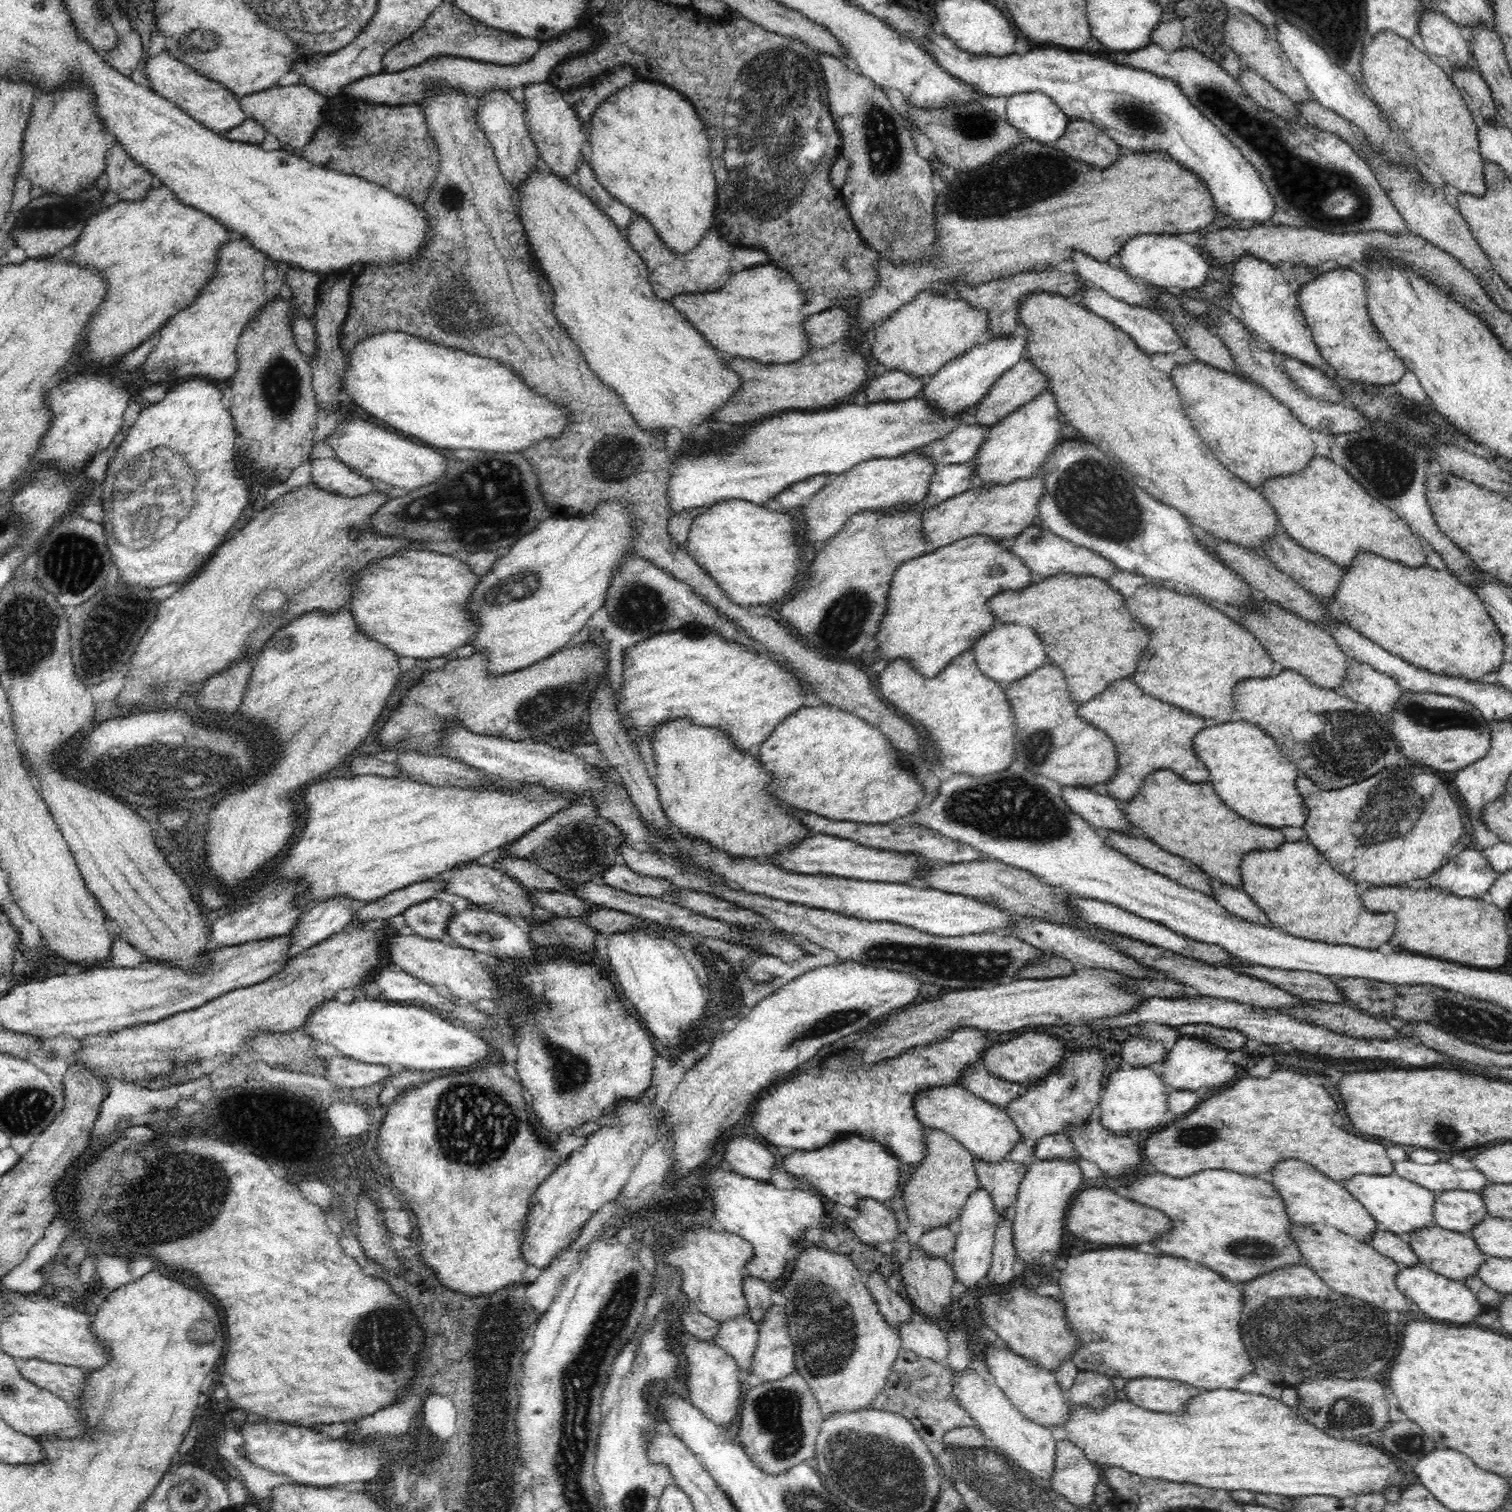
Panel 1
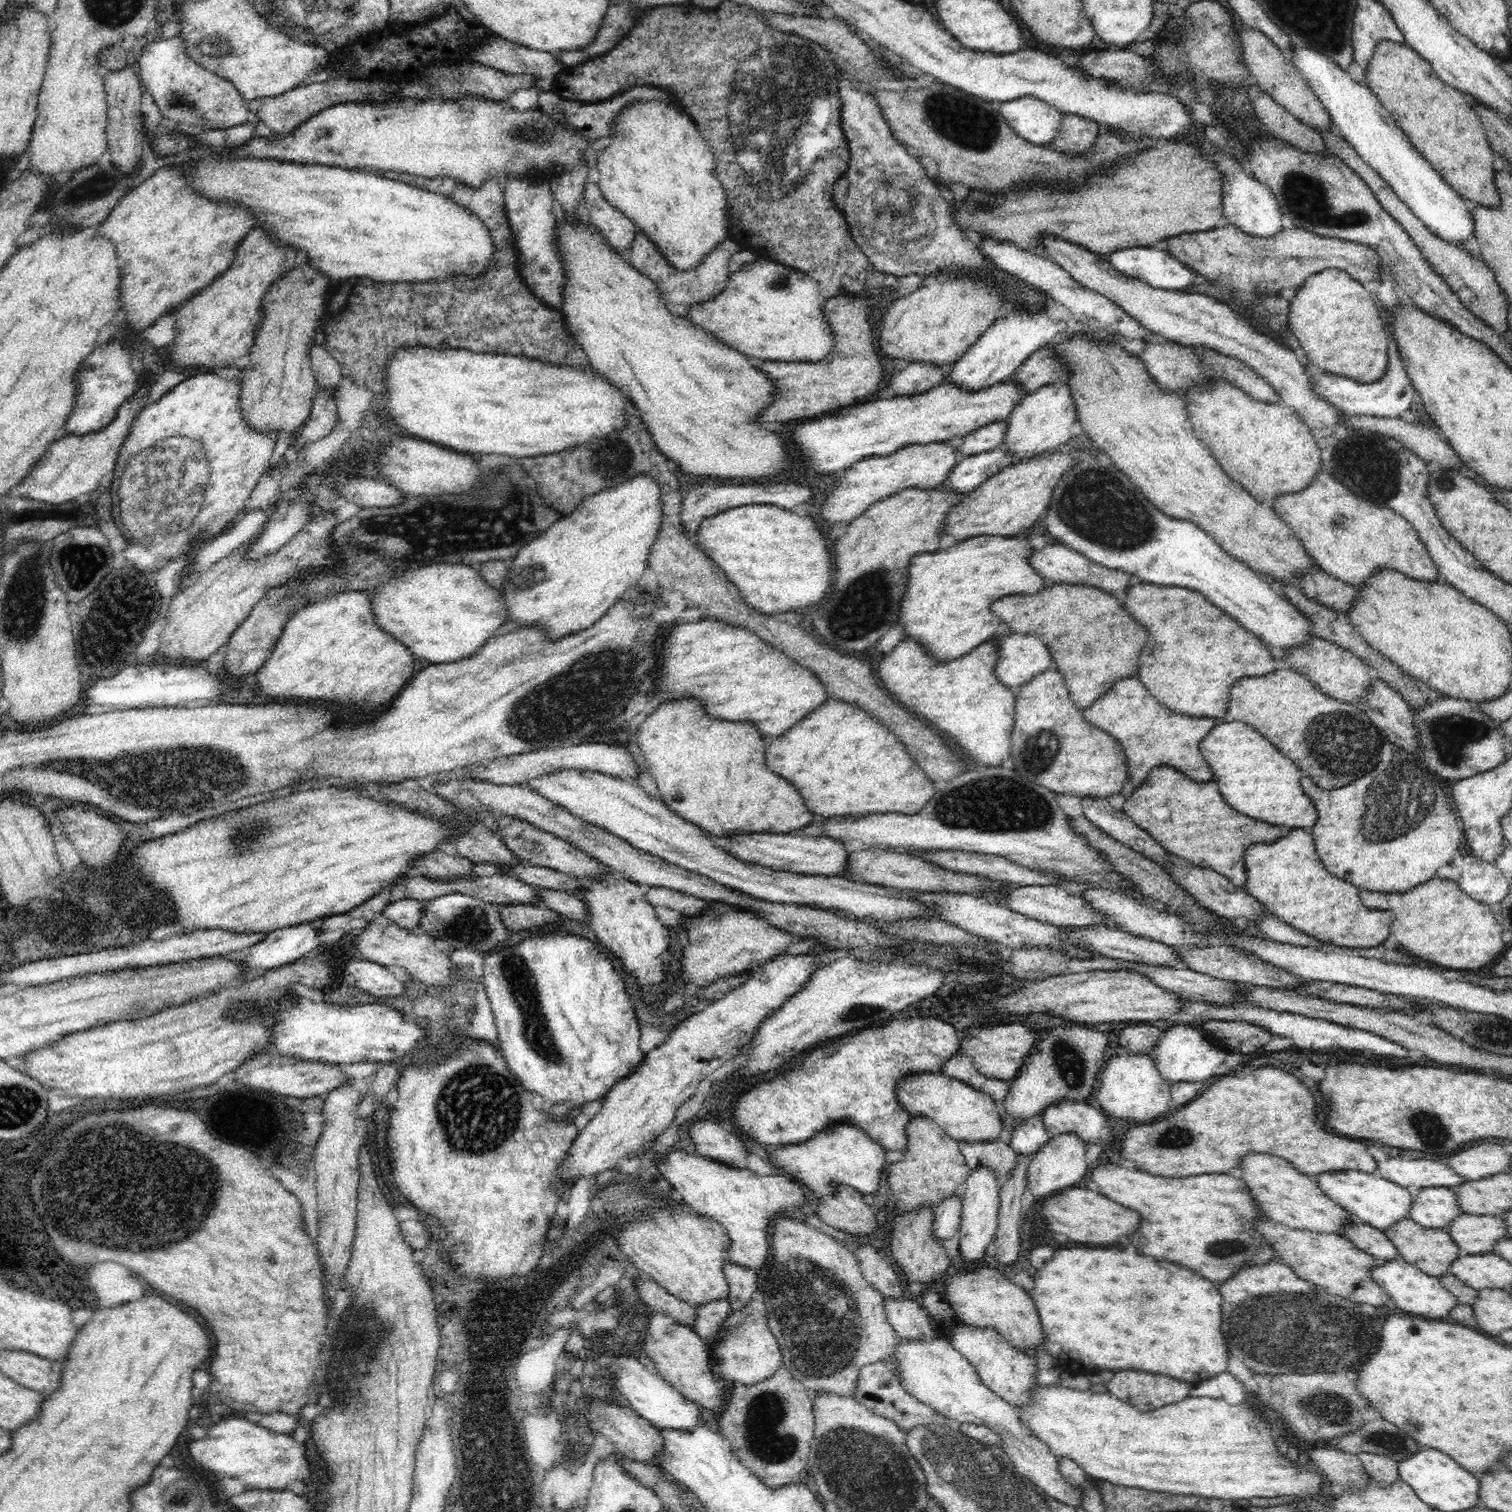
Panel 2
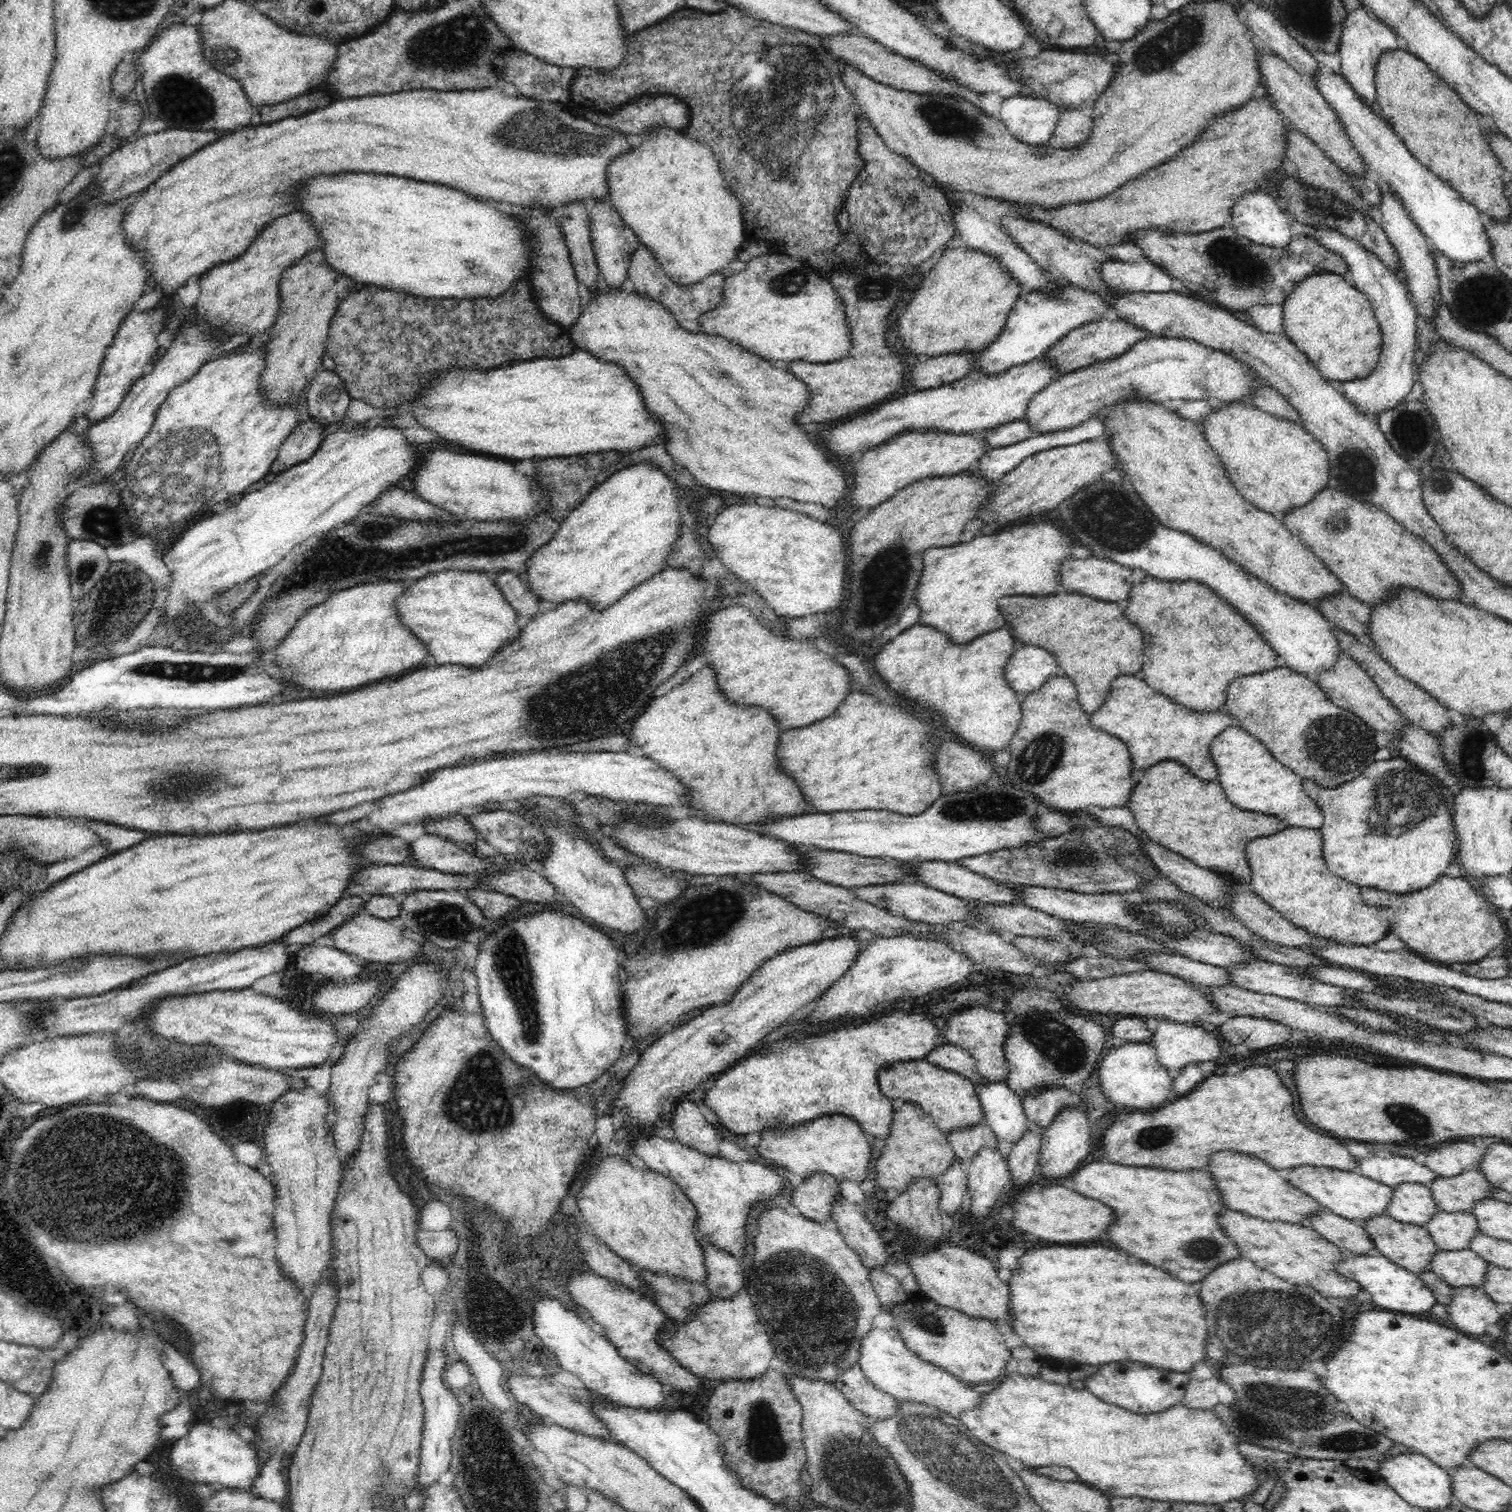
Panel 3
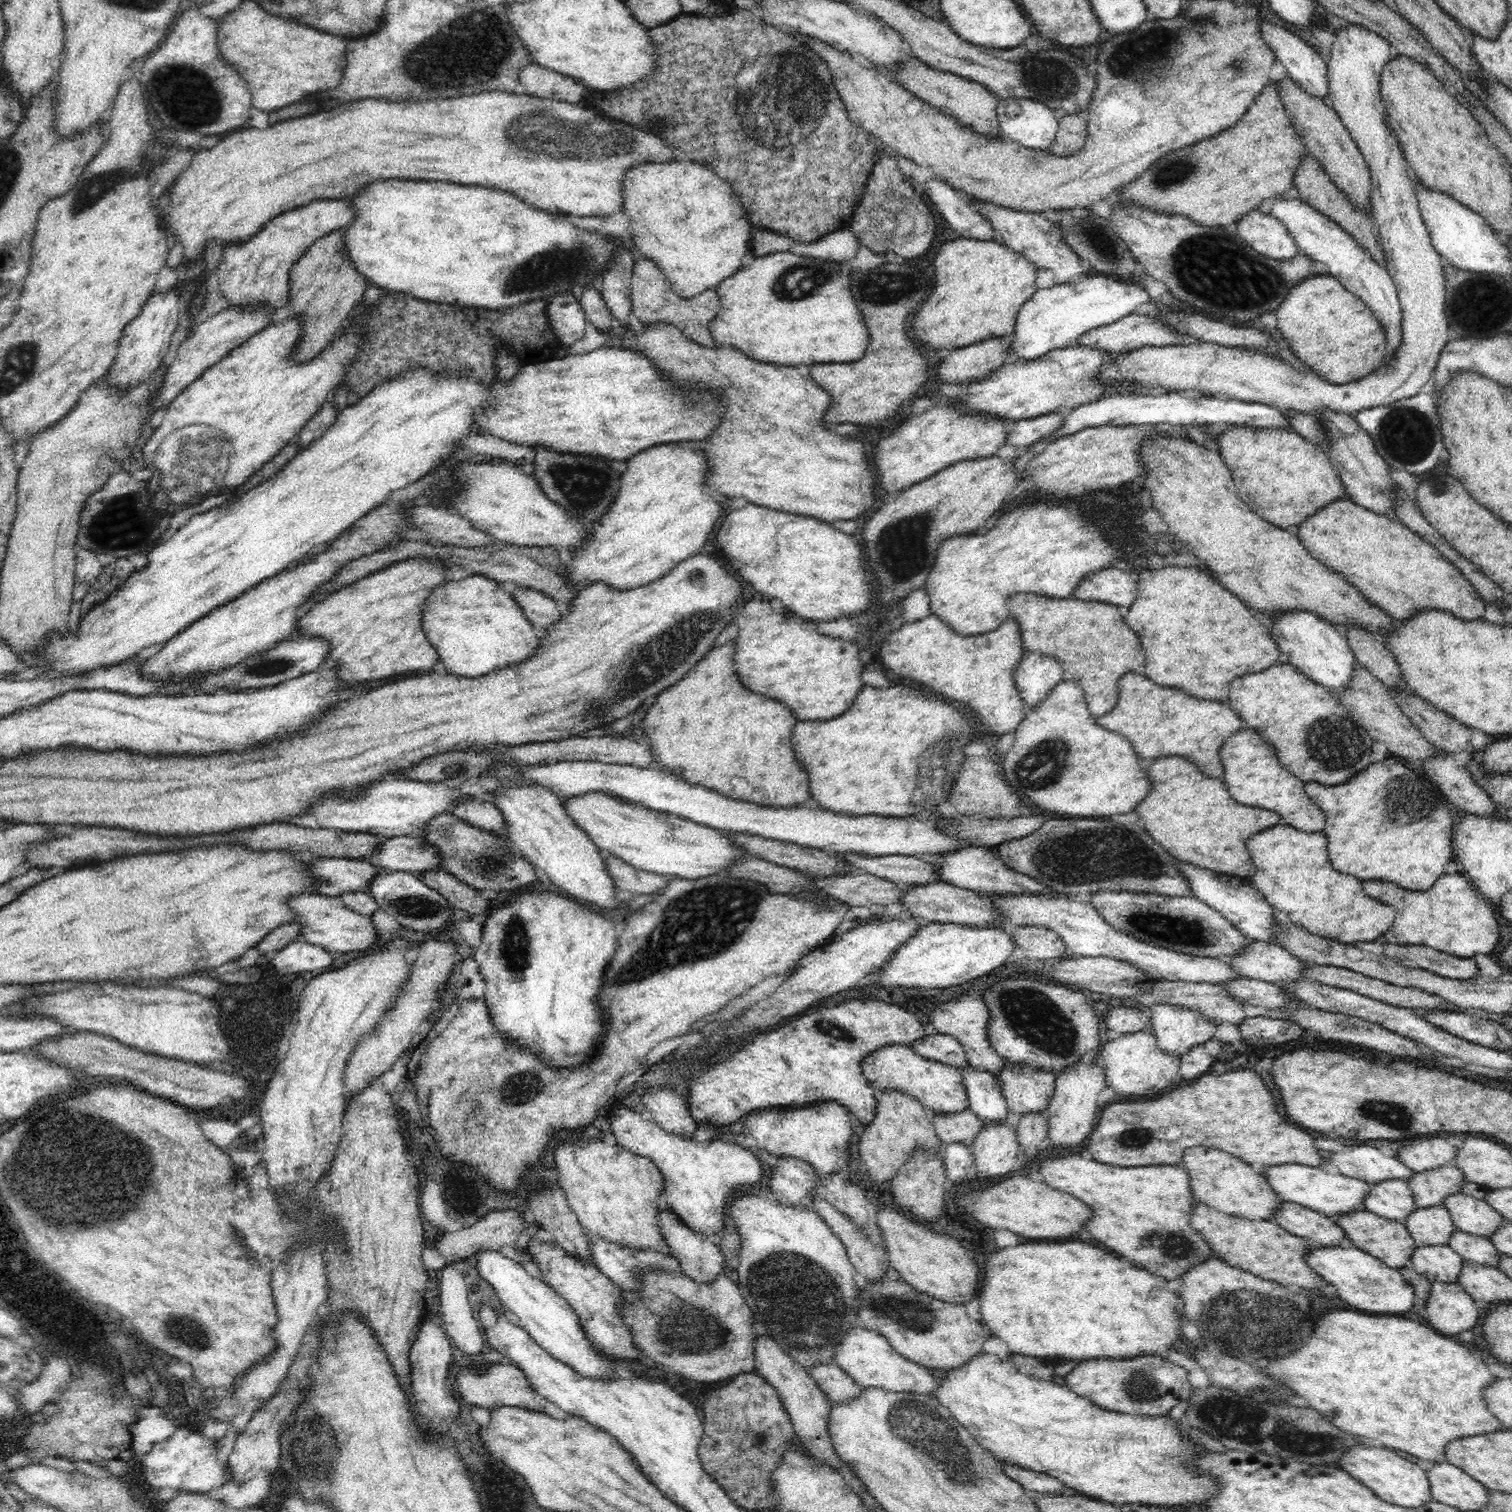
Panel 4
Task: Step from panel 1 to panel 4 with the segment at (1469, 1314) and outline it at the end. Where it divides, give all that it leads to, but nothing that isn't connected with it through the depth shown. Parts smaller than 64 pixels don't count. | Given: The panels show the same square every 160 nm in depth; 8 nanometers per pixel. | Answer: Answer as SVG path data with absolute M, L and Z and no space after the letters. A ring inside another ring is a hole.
M1317 1246L1305 1256L1307 1265L1316 1271L1325 1282L1337 1290L1337 1298L1348 1302L1352 1308L1362 1312L1400 1314L1411 1309L1415 1301L1413 1287L1404 1280L1399 1269L1393 1269L1371 1254L1352 1247Z

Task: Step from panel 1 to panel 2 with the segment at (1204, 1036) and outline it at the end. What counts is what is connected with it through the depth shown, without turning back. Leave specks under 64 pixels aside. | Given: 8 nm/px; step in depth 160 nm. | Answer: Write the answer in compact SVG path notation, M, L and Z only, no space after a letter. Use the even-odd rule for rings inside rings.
M1212 1019L1198 1025L1198 1028L1216 1048L1241 1055L1256 1052L1272 1040L1272 1033L1248 1022Z

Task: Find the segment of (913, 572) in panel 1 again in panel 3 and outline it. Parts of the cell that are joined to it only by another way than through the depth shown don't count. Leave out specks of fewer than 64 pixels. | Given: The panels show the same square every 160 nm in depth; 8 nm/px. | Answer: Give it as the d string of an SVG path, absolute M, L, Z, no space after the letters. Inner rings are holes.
M1032 522L1032 524L1006 526L991 535L973 538L968 544L956 543L944 548L932 548L924 554L924 572L920 586L916 590L916 602L922 610L920 622L934 626L948 635L951 644L964 646L980 635L998 630L1006 622L996 622L1000 618L998 600L1012 594L1028 596L1048 596L1058 592L1058 570L1060 564L1070 557L1072 538L1052 522Z

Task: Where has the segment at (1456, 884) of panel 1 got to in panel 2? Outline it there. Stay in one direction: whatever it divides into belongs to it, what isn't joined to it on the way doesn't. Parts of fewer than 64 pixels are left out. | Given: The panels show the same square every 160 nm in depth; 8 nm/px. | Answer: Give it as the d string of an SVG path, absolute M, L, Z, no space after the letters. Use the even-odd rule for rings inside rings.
M1466 851L1464 874L1456 880L1460 889L1484 904L1498 904L1508 896L1511 879L1497 868L1495 863L1486 862Z

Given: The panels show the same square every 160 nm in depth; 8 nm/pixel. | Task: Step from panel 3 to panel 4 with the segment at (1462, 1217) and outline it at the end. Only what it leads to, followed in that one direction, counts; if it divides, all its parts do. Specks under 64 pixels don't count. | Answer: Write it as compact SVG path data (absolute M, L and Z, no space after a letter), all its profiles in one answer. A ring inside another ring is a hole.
M1444 1206L1416 1209L1403 1222L1407 1226L1416 1246L1446 1245L1450 1235L1456 1230L1449 1212Z

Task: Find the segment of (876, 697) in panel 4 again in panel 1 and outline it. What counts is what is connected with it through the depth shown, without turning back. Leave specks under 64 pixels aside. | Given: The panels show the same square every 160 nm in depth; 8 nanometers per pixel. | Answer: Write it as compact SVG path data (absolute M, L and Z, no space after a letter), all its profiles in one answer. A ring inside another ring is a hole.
M810 702L799 708L776 726L754 752L758 755L761 766L774 776L770 790L776 798L830 820L884 825L885 822L914 812L924 798L924 787L912 774L905 755L902 756L903 753L895 748L888 737L871 723L832 705Z

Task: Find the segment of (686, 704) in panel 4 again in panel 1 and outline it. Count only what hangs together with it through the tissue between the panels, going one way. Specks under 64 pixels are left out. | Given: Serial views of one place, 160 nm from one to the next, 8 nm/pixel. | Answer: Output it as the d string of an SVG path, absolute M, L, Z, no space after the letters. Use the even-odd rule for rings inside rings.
M676 718L658 726L651 744L656 762L658 800L672 826L682 835L708 841L730 857L750 857L759 862L768 862L772 855L812 836L812 832L794 814L788 814L790 808L782 806L780 800L772 798L772 794L766 790L772 782L772 774L761 766L754 750L749 752L736 748L728 737L728 731L712 726L697 726L684 718Z

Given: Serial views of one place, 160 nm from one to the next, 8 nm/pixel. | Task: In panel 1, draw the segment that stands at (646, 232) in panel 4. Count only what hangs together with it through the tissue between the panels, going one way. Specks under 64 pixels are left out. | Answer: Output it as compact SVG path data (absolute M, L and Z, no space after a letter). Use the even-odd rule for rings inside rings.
M636 78L594 110L589 124L592 172L618 202L652 224L668 249L686 254L714 226L718 196L708 138L694 106L679 92Z

